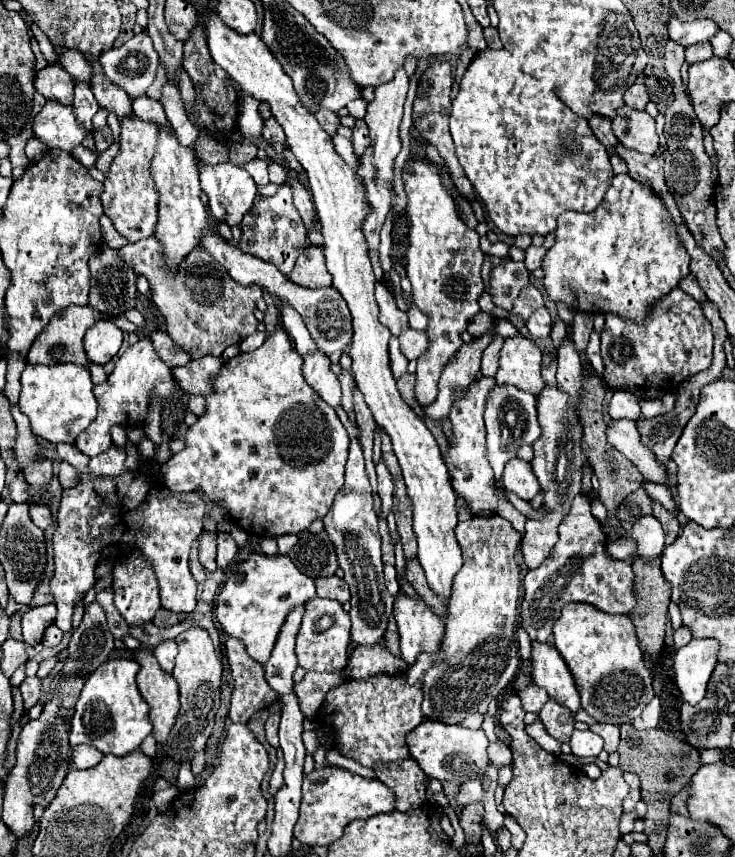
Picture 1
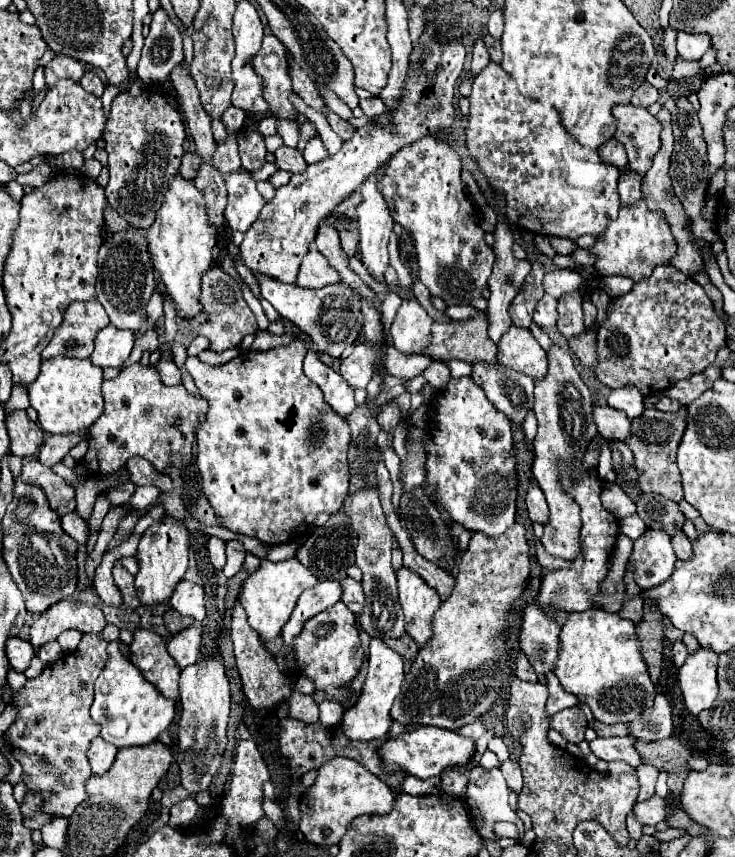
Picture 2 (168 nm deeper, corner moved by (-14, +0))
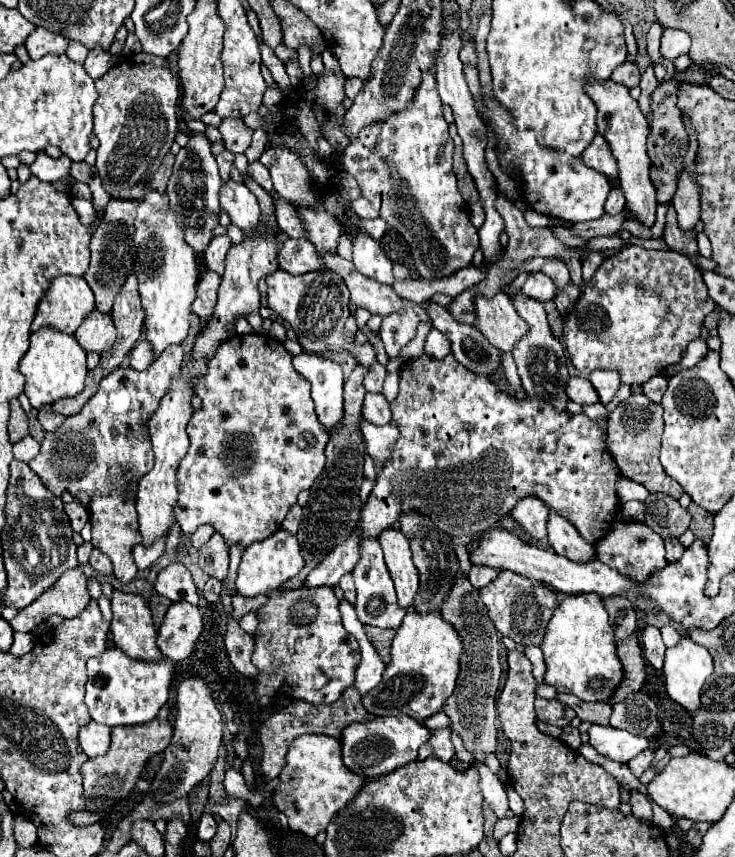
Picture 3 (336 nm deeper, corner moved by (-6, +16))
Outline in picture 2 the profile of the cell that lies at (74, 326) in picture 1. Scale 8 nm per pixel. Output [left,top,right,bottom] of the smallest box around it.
[43,298,109,360]

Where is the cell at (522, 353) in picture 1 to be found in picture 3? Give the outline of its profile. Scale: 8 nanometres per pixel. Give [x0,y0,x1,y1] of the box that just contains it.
[475,292,527,352]

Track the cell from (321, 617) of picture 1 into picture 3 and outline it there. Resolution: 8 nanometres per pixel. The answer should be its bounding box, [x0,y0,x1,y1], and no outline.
[253,586,361,704]

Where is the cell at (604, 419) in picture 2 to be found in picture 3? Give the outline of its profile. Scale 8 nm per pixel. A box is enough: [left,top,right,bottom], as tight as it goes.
[567,376,599,406]

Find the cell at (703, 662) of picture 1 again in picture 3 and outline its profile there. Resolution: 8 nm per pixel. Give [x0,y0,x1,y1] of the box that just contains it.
[663,638,713,712]

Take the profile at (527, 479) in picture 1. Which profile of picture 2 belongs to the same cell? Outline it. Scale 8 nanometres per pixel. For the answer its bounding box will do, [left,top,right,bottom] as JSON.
[525,482,549,524]

